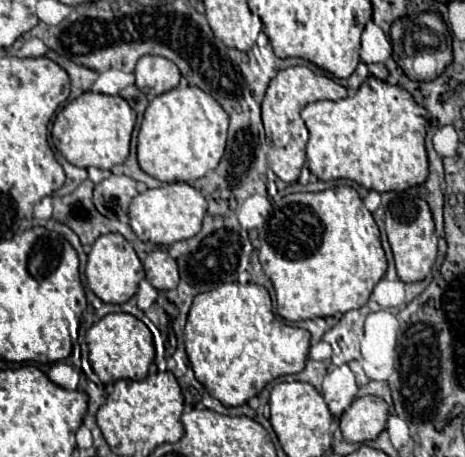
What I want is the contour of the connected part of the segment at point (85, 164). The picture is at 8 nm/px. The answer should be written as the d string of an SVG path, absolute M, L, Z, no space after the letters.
M83 92L79 98L71 100L57 116L51 128L51 138L55 148L59 150L59 154L79 166L79 168L101 168L101 170L111 170L115 164L123 164L125 158L129 156L129 140L131 140L131 132L135 126L135 110L127 104L127 100L123 100L121 96L107 96L107 94L97 94L97 92Z

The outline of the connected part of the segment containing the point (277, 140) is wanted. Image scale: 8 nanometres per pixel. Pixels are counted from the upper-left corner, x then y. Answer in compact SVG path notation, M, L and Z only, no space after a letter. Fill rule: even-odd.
M291 66L279 70L269 86L261 104L265 134L271 142L269 146L269 166L283 182L297 182L301 168L305 164L305 144L307 144L307 126L301 120L301 110L317 100L341 100L347 96L347 90L335 80L313 72L307 66Z

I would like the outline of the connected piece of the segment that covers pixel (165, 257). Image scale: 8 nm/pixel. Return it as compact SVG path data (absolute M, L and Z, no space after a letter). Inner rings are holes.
M153 250L151 254L147 254L143 266L145 266L147 280L157 290L173 290L173 288L177 288L177 284L179 284L177 262L167 254L167 250Z

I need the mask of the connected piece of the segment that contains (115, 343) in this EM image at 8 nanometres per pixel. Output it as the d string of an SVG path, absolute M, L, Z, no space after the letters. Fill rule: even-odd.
M125 312L103 316L99 322L95 322L89 328L84 341L88 346L89 362L93 366L93 372L99 377L101 385L117 382L121 378L143 380L149 372L149 364L155 358L151 330L139 318Z

